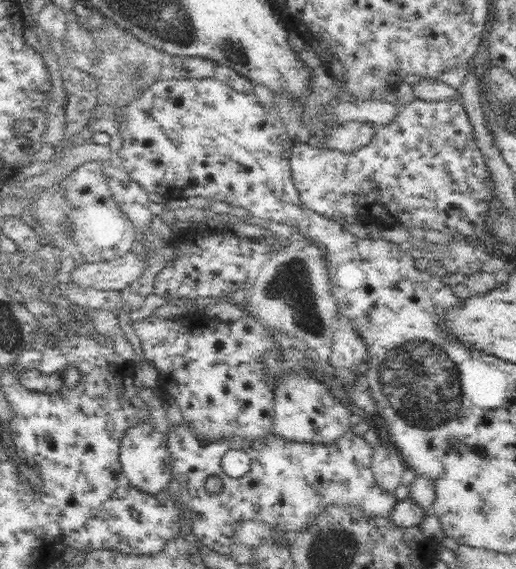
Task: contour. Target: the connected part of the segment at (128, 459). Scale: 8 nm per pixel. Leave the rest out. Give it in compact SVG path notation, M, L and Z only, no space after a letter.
M147 426L139 430L126 430L120 449L120 462L126 478L135 478L143 491L163 489L163 482L169 482L171 472L163 474L163 458L155 446L155 434L147 434Z

